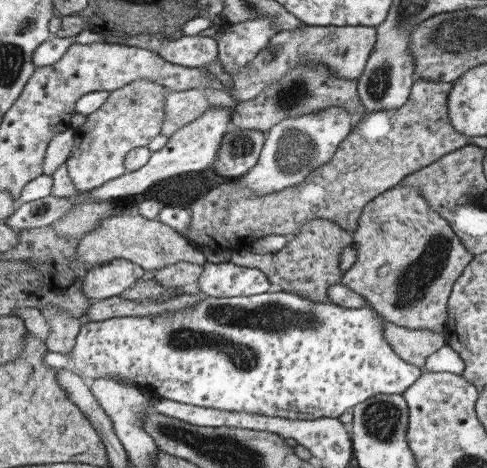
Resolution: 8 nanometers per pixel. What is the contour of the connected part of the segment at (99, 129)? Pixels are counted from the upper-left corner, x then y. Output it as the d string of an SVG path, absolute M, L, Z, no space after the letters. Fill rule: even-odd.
M135 80L109 93L105 102L92 112L90 119L73 128L74 141L64 164L76 190L88 191L121 176L125 172L126 154L133 148L146 147L160 134L167 90L151 80Z

